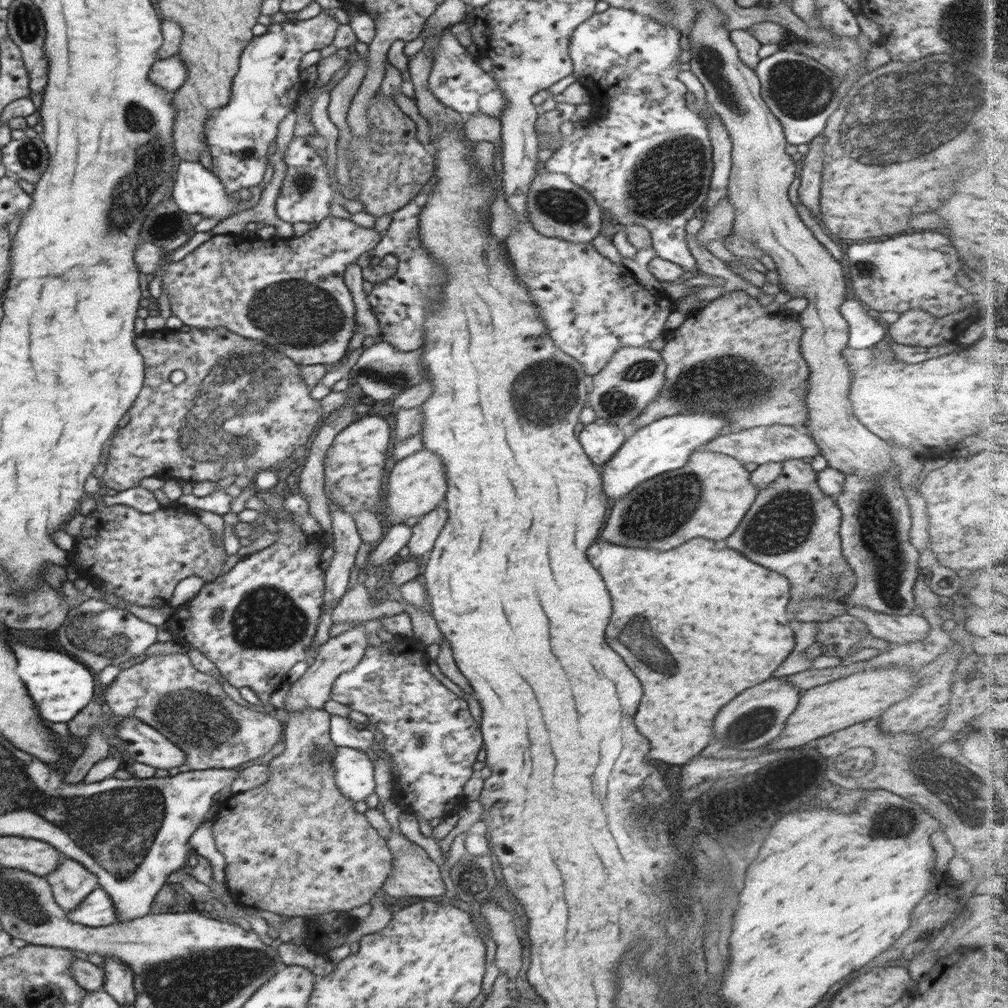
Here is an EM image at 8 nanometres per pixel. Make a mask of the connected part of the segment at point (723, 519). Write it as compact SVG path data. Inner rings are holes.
M697 450L680 470L655 477L612 502L610 518L600 532L606 542L658 550L672 550L672 546L680 544L656 542L686 542L698 536L723 543L737 529L760 492L752 485L751 472L744 468L744 463L716 452Z

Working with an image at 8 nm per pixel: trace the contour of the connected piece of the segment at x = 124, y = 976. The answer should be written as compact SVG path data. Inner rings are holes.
M115 958L104 959L104 985L106 991L118 1004L134 1004L134 973L132 969Z

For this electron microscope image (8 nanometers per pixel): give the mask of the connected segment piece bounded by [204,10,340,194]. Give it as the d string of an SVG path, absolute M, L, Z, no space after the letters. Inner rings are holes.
M324 10L315 18L296 22L272 24L260 36L253 36L244 47L239 58L238 74L232 82L232 92L226 106L209 112L204 123L205 144L213 160L212 174L224 185L228 194L237 194L240 188L250 188L261 184L264 172L268 168L268 157L273 152L278 134L278 124L286 118L288 112L296 108L301 96L308 91L302 80L304 72L304 54L312 50L321 50L332 44L337 26L340 25L332 15Z

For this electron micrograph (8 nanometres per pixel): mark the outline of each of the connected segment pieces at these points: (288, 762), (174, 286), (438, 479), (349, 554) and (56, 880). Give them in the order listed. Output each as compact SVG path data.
M302 709L288 716L286 728L283 731L284 751L270 761L268 780L262 786L247 790L242 793L235 793L228 798L226 802L219 803L220 809L217 812L217 818L213 824L213 837L215 838L216 848L220 854L223 854L226 861L226 887L228 894L232 897L234 903L244 907L253 907L254 909L264 909L270 911L270 914L284 916L284 919L294 917L304 917L311 919L314 916L324 915L335 911L352 911L353 909L364 906L374 897L376 893L381 892L381 886L386 877L390 874L393 856L388 848L387 840L378 835L378 832L364 813L359 813L354 809L354 802L351 798L344 796L336 786L331 760L338 748L331 739L330 730L331 715L324 709Z
M331 215L300 237L274 236L267 240L246 240L234 234L214 235L182 260L173 262L167 257L162 262L160 267L164 269L164 275L161 290L166 290L169 302L164 310L192 329L221 326L243 338L268 344L295 364L333 365L347 358L355 329L355 304L343 279L345 271L364 252L372 250L383 236L374 227L361 228L350 219Z
M426 449L396 462L388 474L388 488L383 507L384 518L381 519L383 526L387 528L404 523L408 518L419 518L432 512L444 503L447 486L442 459Z
M330 503L328 510L334 536L334 556L325 571L325 589L322 612L333 610L348 588L352 567L355 566L358 547L362 543L354 518L349 512Z
M65 856L60 857L58 868L45 878L51 886L54 901L65 913L74 911L99 886L99 880L93 872Z

